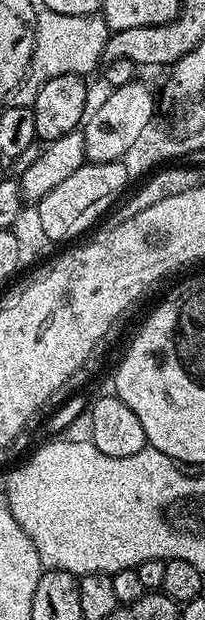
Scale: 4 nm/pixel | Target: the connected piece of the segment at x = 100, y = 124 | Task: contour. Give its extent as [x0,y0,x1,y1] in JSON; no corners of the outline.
[81,80,155,162]

